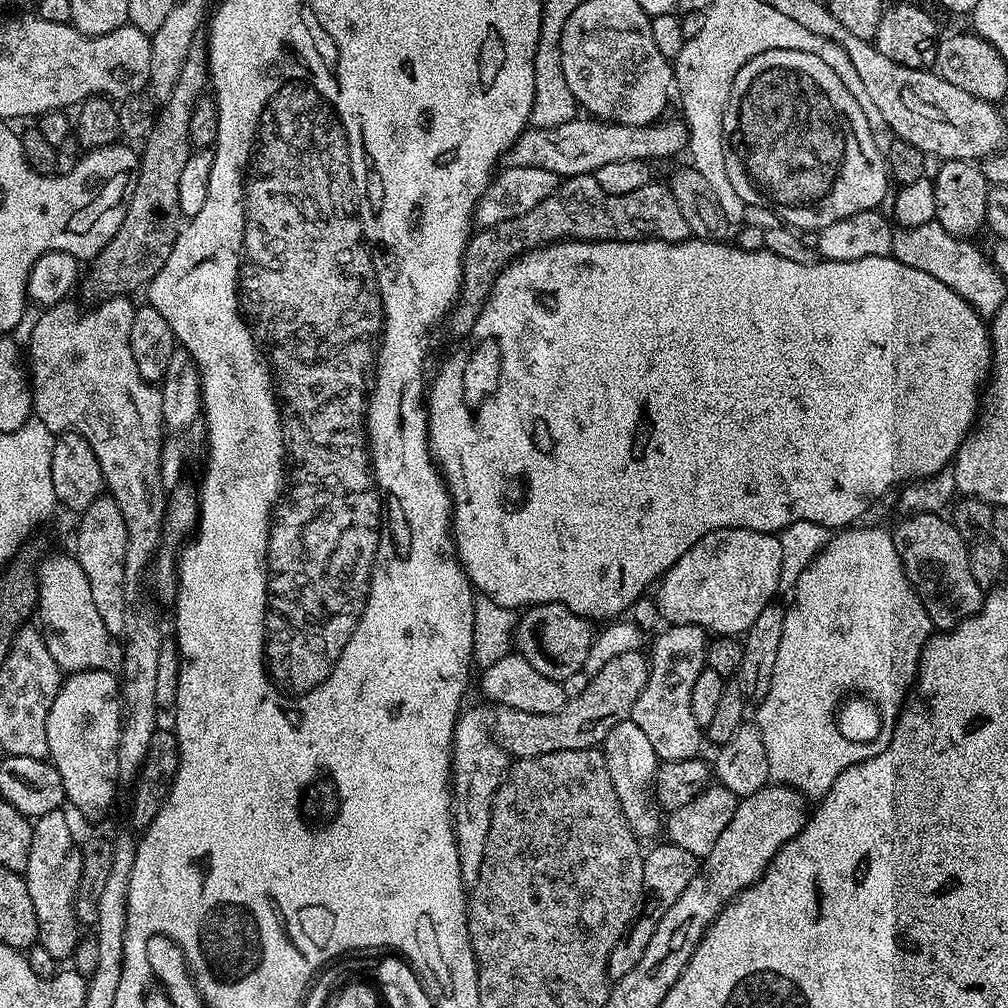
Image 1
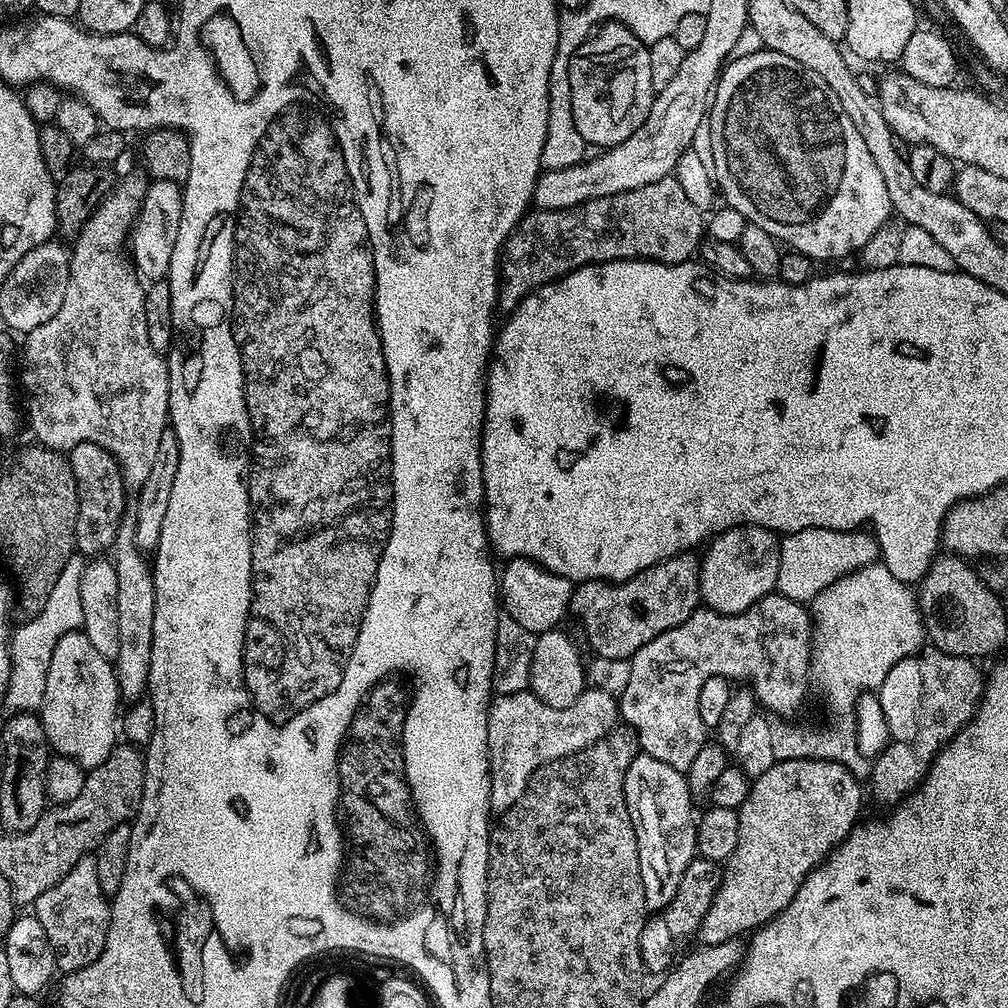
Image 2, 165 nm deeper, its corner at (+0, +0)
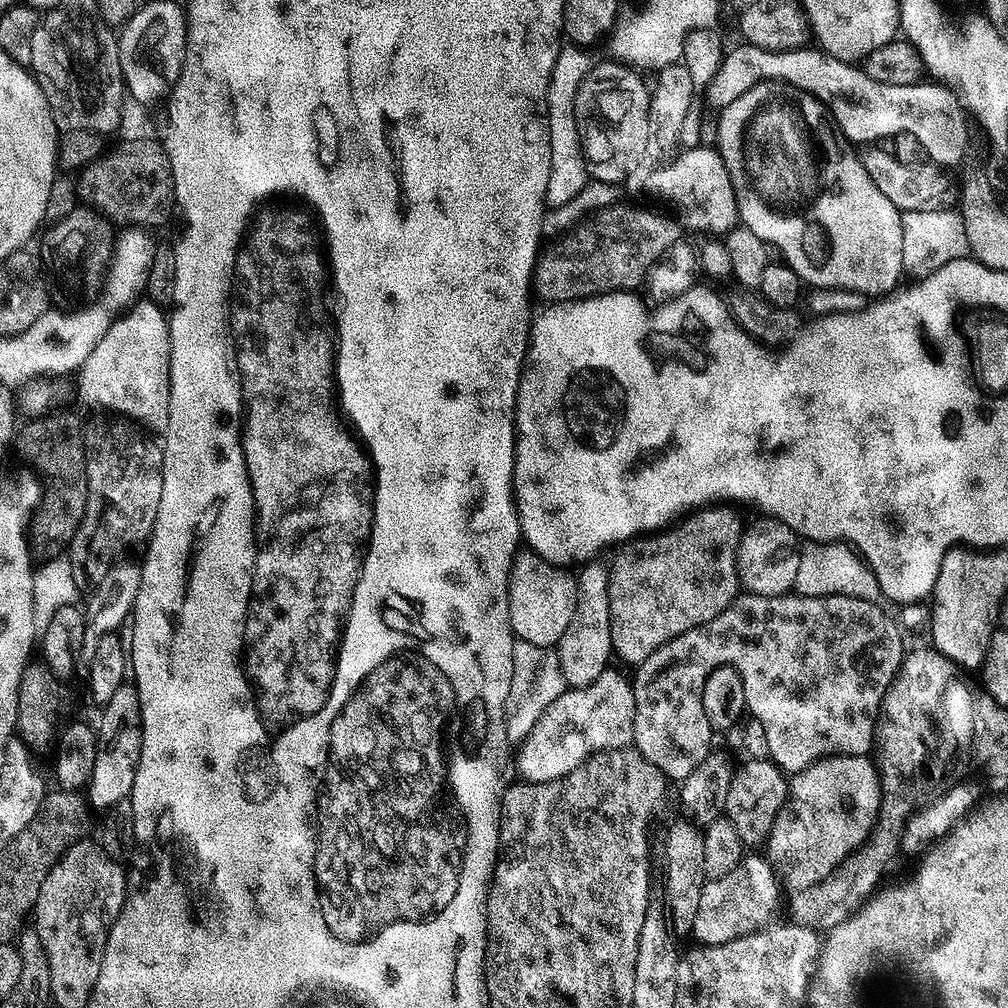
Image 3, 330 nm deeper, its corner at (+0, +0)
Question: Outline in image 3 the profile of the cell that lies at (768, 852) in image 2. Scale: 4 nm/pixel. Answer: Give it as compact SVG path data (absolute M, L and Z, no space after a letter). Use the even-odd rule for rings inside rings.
M825 756L788 780L788 799L766 839L766 859L789 893L826 878L867 839L879 816L880 774L868 756Z

